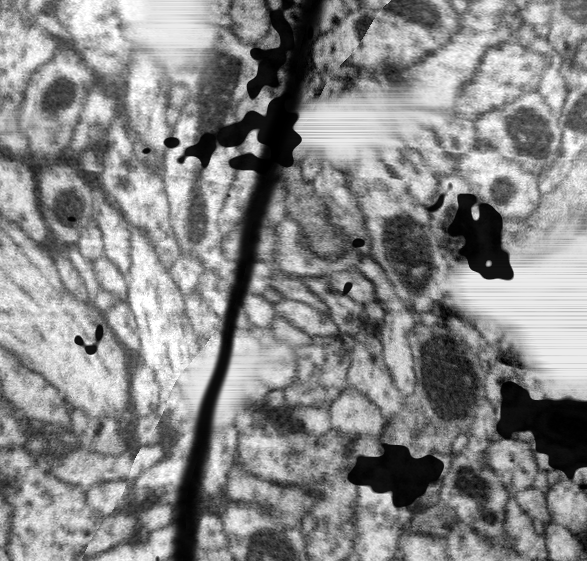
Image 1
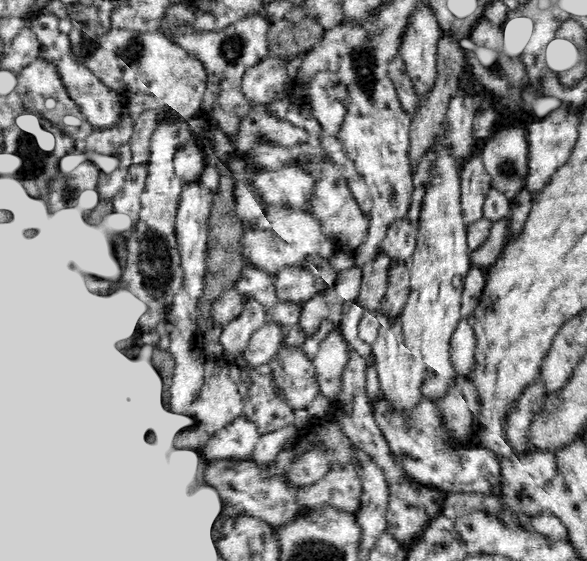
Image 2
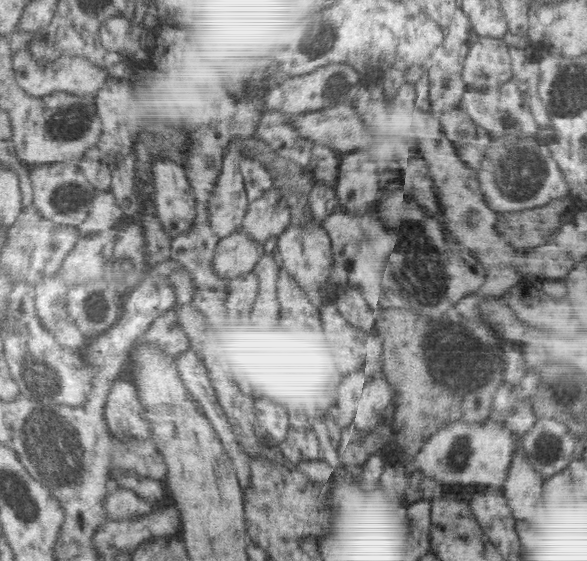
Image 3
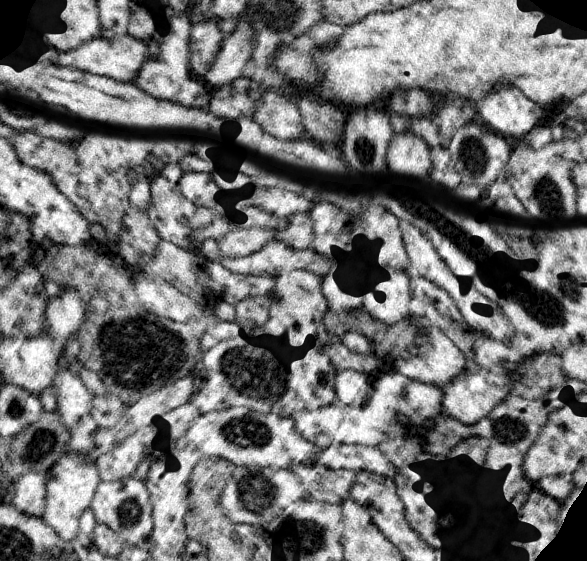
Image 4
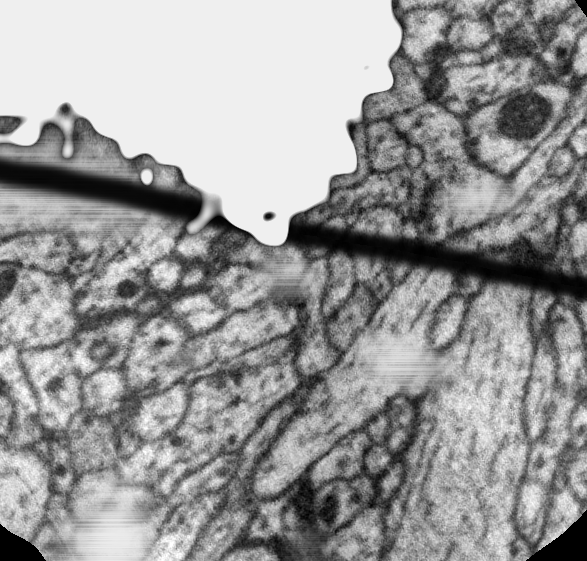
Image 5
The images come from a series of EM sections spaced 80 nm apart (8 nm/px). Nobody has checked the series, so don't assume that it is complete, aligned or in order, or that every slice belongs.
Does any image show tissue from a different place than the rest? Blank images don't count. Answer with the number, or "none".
none

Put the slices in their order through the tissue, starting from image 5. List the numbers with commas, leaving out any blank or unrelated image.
5, 2, 1, 4, 3

